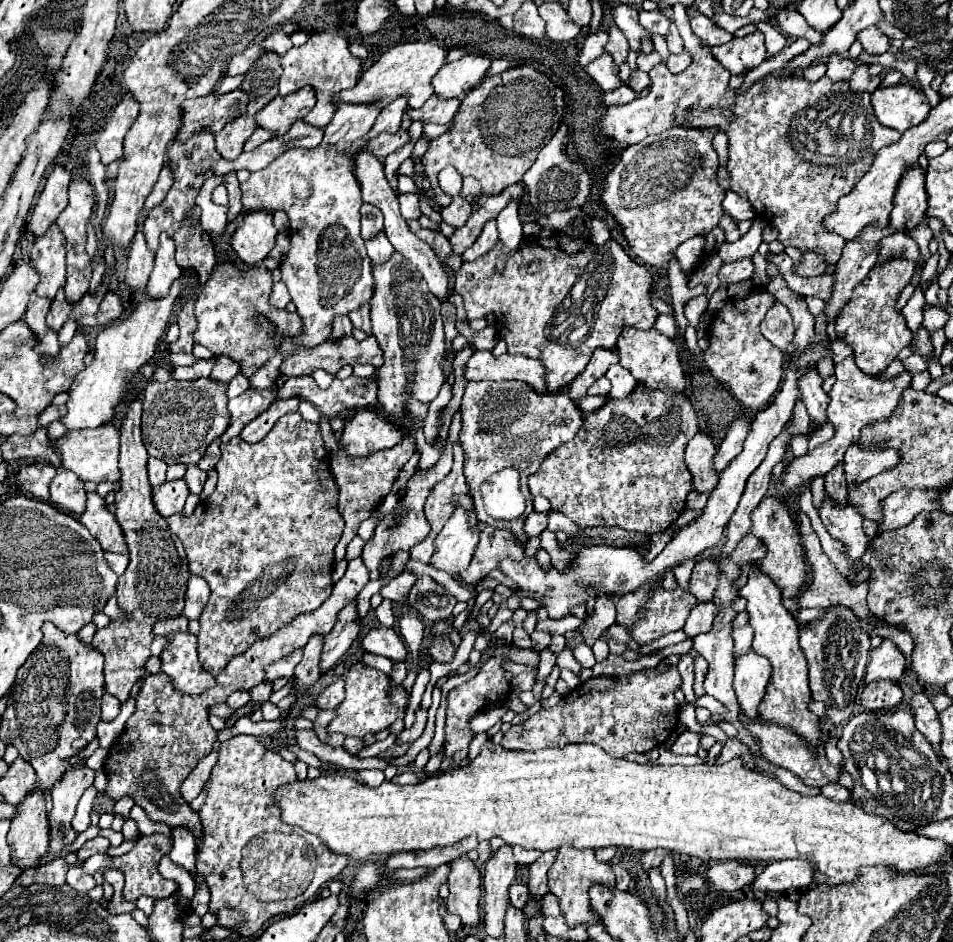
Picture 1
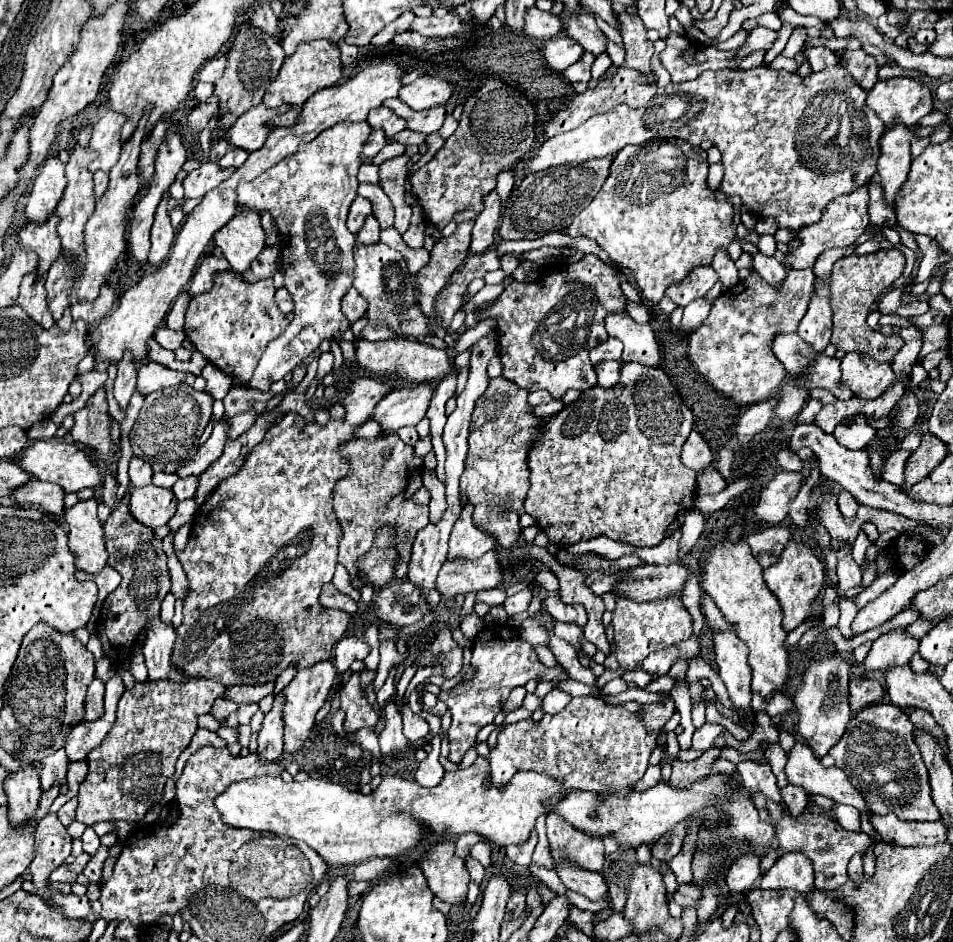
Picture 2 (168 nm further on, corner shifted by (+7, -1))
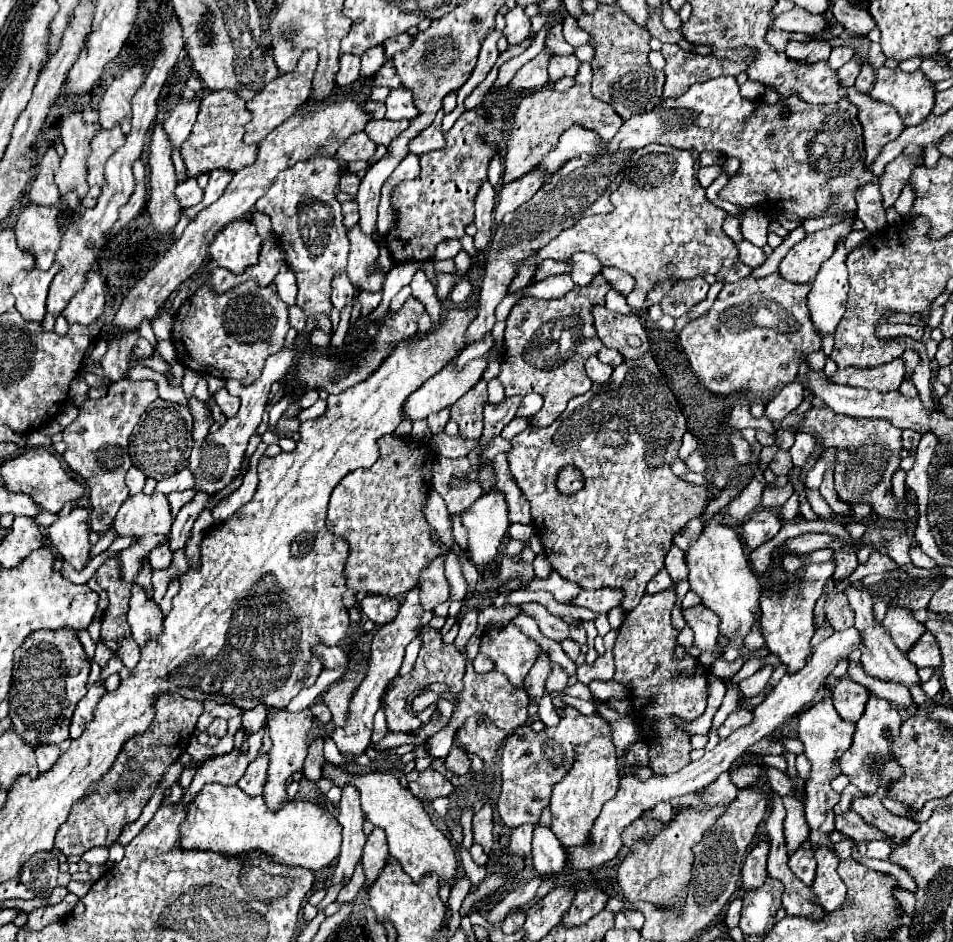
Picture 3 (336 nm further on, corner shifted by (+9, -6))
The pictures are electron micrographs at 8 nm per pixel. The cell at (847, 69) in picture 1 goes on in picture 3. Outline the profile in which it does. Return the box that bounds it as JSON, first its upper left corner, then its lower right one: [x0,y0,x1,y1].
[785,42,813,60]

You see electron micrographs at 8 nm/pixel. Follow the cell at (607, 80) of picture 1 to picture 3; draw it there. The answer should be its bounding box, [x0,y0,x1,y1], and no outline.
[549,54,581,82]

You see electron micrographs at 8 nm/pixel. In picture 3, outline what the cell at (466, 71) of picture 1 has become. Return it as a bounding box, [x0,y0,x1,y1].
[385,86,417,120]

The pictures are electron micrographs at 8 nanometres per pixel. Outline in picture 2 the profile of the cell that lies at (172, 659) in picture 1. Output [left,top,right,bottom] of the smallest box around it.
[143,617,185,681]

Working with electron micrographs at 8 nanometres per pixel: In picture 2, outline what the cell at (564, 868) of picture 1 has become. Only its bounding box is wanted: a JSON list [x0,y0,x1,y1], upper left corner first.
[547,813,603,869]

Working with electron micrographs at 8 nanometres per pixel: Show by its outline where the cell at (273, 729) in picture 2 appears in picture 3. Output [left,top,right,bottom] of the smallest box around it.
[237,752,269,796]

